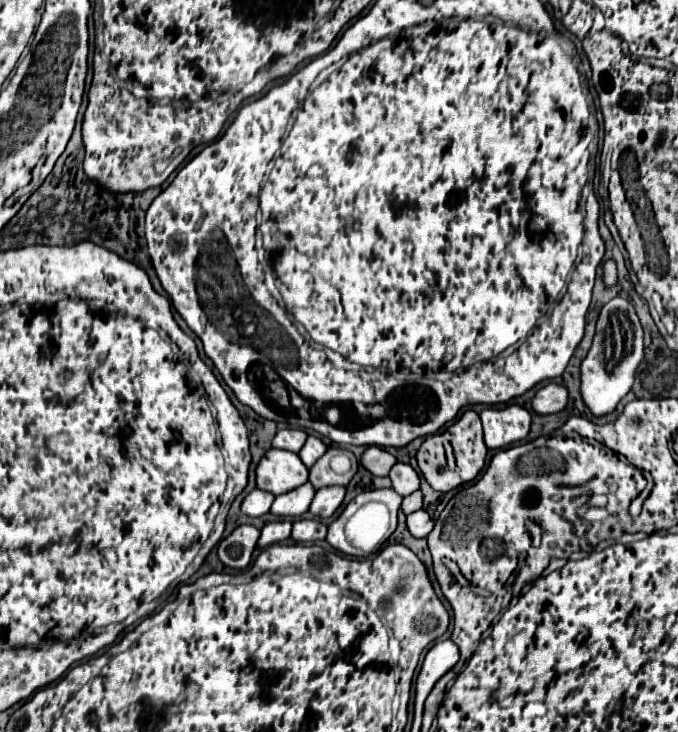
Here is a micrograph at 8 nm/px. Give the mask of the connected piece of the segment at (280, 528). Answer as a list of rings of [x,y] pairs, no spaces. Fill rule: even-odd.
[[[288,520],[268,522],[268,524],[262,528],[258,546],[260,546],[260,548],[266,548],[266,546],[272,546],[272,544],[278,544],[278,542],[290,538],[290,530],[292,530],[292,524],[290,524]]]

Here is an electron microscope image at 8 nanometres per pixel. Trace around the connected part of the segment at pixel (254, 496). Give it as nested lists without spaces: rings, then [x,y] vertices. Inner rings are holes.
[[[254,488],[242,502],[242,512],[248,516],[264,516],[270,506],[274,502],[274,494],[266,492],[266,490],[258,490]]]

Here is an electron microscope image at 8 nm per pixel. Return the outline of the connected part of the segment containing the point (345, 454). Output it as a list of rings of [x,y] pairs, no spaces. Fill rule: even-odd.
[[[332,447],[310,468],[310,482],[316,490],[334,484],[348,486],[356,474],[356,466],[358,462],[352,452]]]

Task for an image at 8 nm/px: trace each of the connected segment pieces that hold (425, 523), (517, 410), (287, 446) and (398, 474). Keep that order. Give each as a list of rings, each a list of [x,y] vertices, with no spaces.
[[[418,510],[414,514],[408,514],[406,520],[408,520],[408,530],[414,538],[426,538],[434,528],[434,522],[426,510]]]
[[[510,404],[502,408],[486,408],[480,412],[480,420],[484,426],[486,446],[490,450],[498,450],[526,438],[530,432],[532,414],[518,404]]]
[[[286,428],[286,430],[278,430],[278,434],[274,436],[272,446],[274,448],[282,448],[282,450],[290,450],[290,452],[300,452],[300,448],[304,446],[308,434],[300,428]]]
[[[396,462],[396,466],[390,470],[390,480],[392,480],[392,488],[400,496],[408,496],[420,488],[418,472],[404,462]]]

